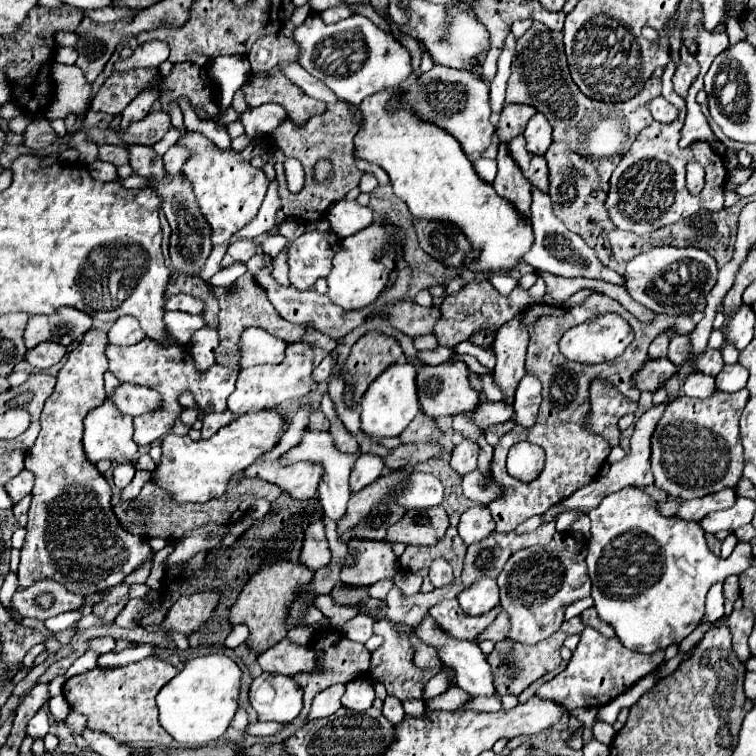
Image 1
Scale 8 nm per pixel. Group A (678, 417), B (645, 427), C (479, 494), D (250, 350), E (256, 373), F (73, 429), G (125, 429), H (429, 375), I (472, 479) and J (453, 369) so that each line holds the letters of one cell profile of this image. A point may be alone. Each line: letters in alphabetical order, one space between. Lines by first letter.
A
B
C I
D
E
F
G
H J

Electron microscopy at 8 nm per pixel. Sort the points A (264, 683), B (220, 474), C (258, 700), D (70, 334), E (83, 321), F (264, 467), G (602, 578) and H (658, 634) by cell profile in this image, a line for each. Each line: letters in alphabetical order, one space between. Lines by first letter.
A C
B
D E
F
G H

